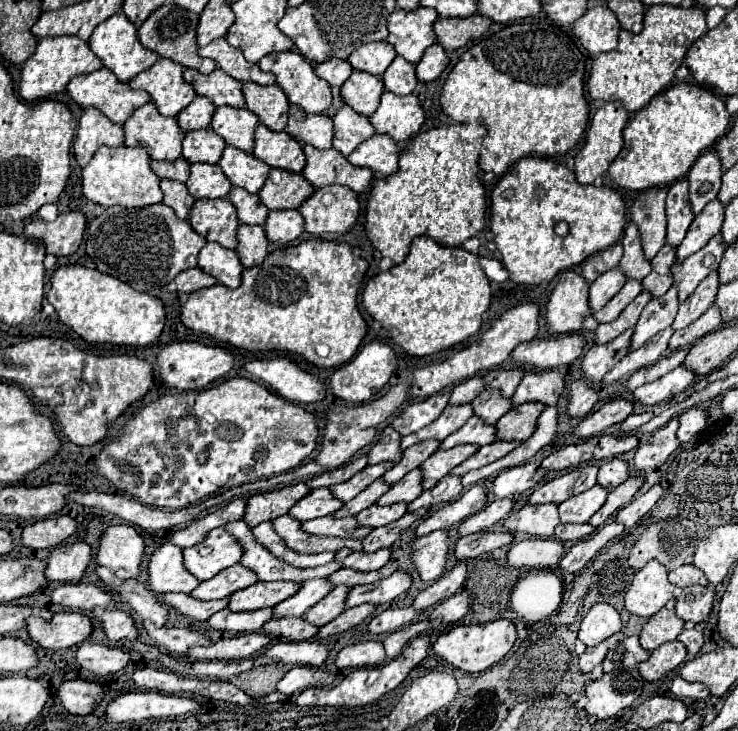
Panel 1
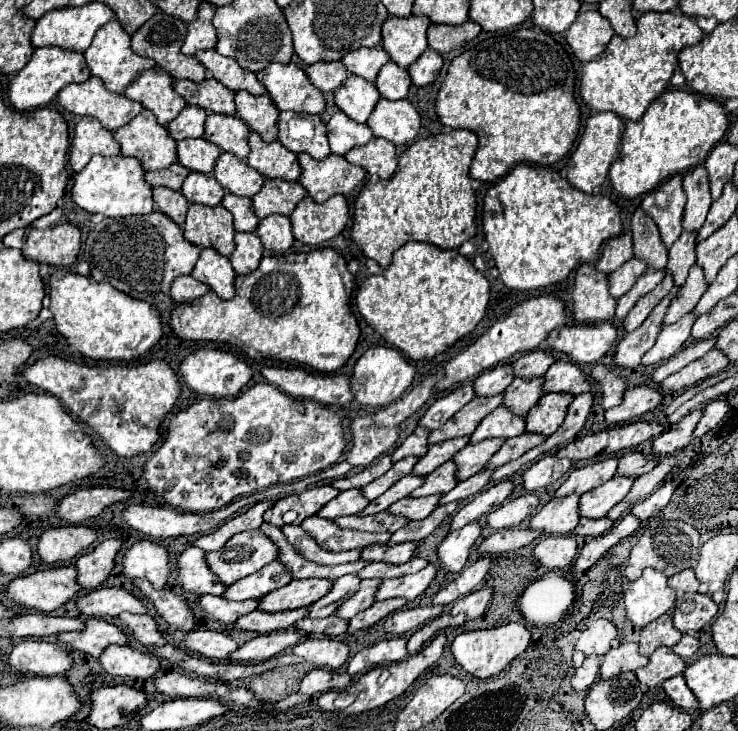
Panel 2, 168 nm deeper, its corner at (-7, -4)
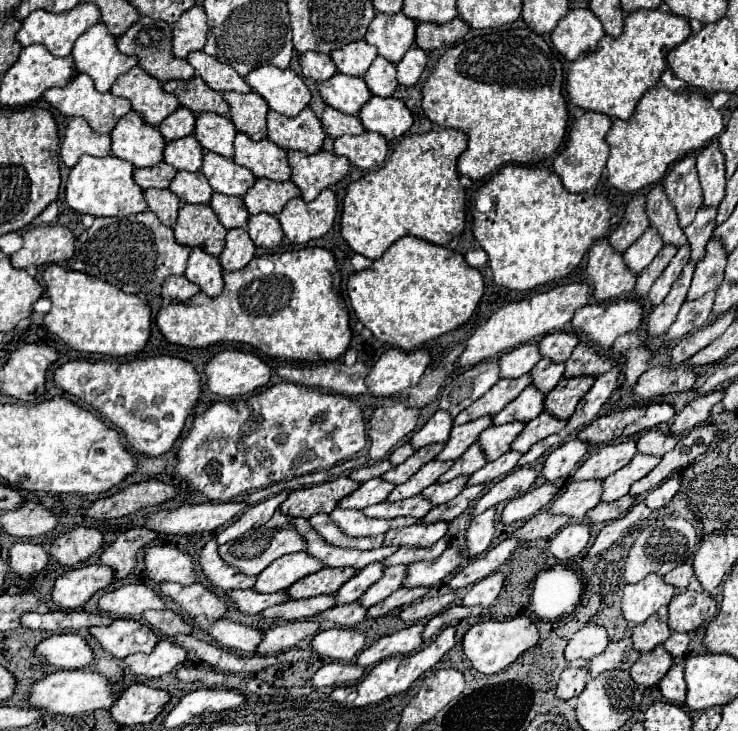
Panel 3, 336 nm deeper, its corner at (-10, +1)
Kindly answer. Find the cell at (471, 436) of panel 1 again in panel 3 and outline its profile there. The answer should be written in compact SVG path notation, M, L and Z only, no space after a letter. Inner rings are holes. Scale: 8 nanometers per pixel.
M528 385L512 403L508 403L508 407L504 407L504 411L500 411L492 417L492 425L512 423L512 421L528 423L528 421L536 419L536 415L540 415L542 409L544 409L544 393L540 393L536 387Z

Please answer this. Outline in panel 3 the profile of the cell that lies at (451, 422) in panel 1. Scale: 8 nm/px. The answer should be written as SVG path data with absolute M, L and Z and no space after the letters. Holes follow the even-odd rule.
M528 375L518 377L518 379L500 379L484 397L476 399L470 407L466 407L456 419L454 419L454 427L456 425L464 425L468 421L474 421L478 417L486 417L486 415L496 415L498 411L502 411L512 399L516 399L520 395L520 391L524 387L528 387L530 379Z

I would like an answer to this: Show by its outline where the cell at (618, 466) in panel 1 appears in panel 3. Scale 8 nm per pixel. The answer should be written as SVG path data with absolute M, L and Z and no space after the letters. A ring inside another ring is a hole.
M650 429L646 431L638 441L636 441L636 449L638 453L642 455L652 455L652 457L662 457L666 455L668 451L672 451L672 447L676 445L678 437L672 437L672 435L664 435L656 429Z

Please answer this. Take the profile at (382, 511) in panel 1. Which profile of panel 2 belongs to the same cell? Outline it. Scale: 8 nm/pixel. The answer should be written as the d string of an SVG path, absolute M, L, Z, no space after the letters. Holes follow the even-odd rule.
M441 494L425 496L425 498L405 498L393 504L389 510L399 512L399 516L405 516L409 520L423 520L439 506L439 500L441 500Z

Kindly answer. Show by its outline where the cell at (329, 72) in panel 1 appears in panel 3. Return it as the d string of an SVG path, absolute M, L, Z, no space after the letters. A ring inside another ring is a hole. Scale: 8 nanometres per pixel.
M308 51L300 57L302 75L312 81L326 81L336 73L336 65L332 63L332 57L326 53Z

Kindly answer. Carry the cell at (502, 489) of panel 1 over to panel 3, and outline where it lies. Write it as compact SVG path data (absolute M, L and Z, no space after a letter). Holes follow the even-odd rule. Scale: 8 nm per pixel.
M570 439L562 445L558 445L544 461L542 467L542 475L546 481L556 481L556 479L566 479L570 477L570 473L576 469L576 465L580 463L580 459L586 453L586 443L580 439Z

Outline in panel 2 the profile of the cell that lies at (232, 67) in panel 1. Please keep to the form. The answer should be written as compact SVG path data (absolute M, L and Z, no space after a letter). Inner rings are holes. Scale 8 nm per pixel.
M205 50L205 52L197 52L195 58L205 66L205 70L219 80L225 88L239 92L245 90L253 96L265 94L265 86L255 78L253 72L245 72L243 68L239 68L239 64L235 60L229 60L221 54L217 54L215 50Z

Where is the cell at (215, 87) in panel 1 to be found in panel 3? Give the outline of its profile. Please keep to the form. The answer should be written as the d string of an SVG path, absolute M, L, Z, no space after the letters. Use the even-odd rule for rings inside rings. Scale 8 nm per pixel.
M192 77L188 81L180 81L180 79L166 81L164 89L168 93L176 95L182 107L188 107L194 113L218 109L218 111L212 111L212 113L228 115L228 103L224 103L222 93L212 91L212 87L204 85L204 81L200 77Z

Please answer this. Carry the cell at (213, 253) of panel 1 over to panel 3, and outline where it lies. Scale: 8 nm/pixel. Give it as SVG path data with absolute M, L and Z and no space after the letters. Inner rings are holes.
M192 247L188 267L186 267L186 277L192 283L198 283L206 295L218 297L224 289L222 275L224 275L224 269L220 267L218 257L208 255L206 251L200 251L200 247Z

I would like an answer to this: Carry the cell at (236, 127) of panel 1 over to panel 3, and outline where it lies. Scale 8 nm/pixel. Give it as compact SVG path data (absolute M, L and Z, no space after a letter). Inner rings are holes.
M200 113L196 117L196 139L206 151L214 151L224 157L232 157L232 139L236 137L236 127L232 119L224 115L212 115L212 113Z

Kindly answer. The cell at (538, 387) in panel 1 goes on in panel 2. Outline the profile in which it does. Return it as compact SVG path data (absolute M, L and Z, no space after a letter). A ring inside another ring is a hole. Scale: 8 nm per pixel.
M557 360L545 374L543 392L569 392L577 396L589 390L591 390L591 382L575 362Z

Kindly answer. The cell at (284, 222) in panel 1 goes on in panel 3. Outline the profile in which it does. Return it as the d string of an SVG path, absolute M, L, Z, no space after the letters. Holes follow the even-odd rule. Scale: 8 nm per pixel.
M268 213L252 215L248 219L248 233L250 233L252 241L256 243L256 247L264 247L264 249L274 249L284 239L278 217L268 215Z

